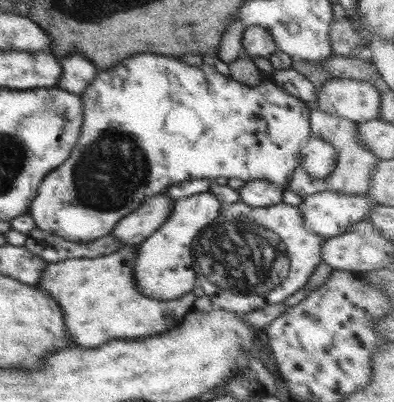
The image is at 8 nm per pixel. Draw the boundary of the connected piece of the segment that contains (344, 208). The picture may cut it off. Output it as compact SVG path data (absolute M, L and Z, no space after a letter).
M332 191L317 192L316 194L303 197L302 203L297 207L300 209L300 214L303 216L304 226L314 234L318 234L322 237L330 238L335 237L341 234L344 234L346 231L350 230L353 226L356 226L360 221L364 221L368 212L371 211L371 208L377 204L377 202L370 198L366 193L365 194L344 194L337 193Z

